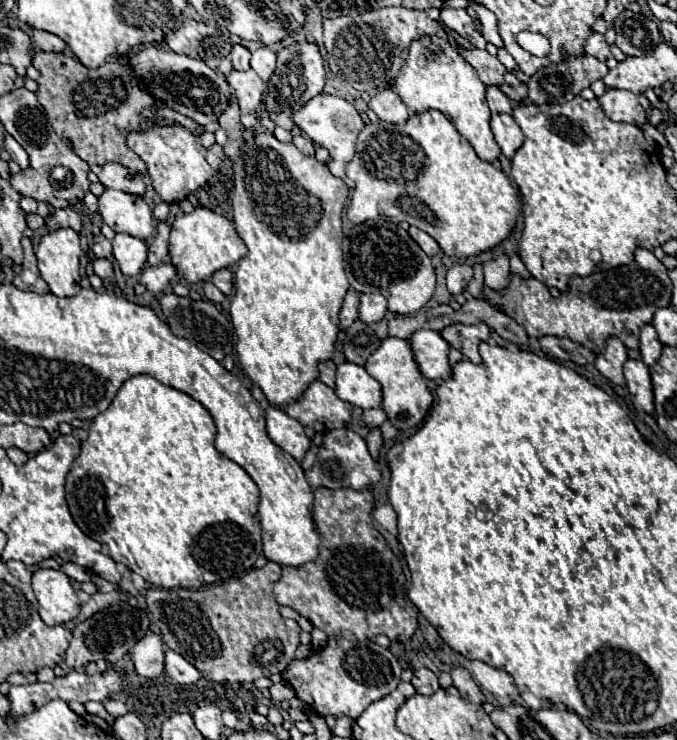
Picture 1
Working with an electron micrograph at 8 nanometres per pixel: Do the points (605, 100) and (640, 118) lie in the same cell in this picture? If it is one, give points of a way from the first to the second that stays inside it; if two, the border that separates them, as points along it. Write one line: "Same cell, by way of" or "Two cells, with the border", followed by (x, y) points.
Same cell, by way of (617, 94)

